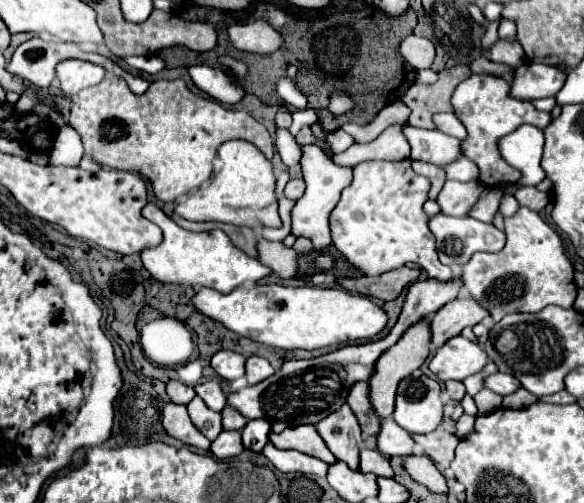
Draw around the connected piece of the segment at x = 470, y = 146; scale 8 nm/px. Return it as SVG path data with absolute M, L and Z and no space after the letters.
M471 74L467 80L463 80L455 88L451 104L457 118L467 128L467 138L461 140L461 152L465 158L477 164L479 180L483 182L483 186L495 188L495 186L507 186L507 184L519 182L521 174L509 168L509 164L505 164L503 158L497 154L497 138L511 134L521 124L541 122L541 128L545 128L551 120L551 114L539 112L531 102L509 98L509 82L489 74Z

